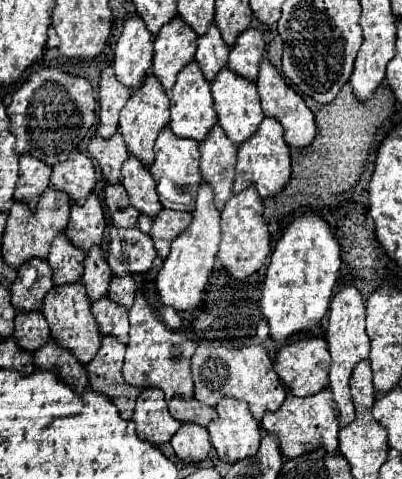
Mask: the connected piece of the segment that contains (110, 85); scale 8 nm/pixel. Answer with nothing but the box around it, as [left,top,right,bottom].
[96,65,130,137]

